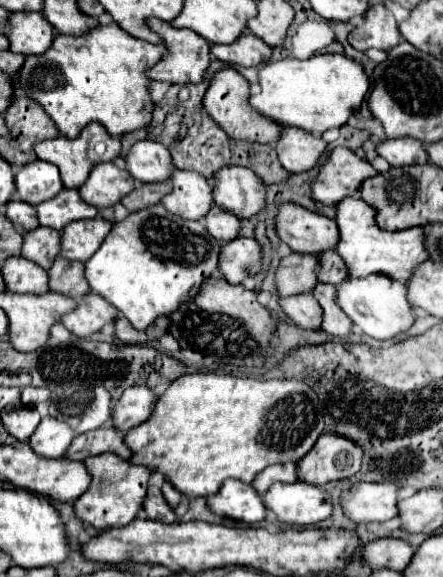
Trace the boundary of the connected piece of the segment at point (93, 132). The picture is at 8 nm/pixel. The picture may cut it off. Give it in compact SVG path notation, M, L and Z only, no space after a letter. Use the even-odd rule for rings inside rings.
M89 123L89 125L83 127L83 131L75 139L67 139L63 135L59 135L59 137L55 137L51 141L39 141L35 145L35 153L37 153L39 159L49 161L49 163L53 163L53 165L59 167L61 181L63 181L65 187L79 189L81 183L85 183L85 179L87 179L87 175L89 175L89 171L91 171L91 167L95 163L111 161L111 159L119 157L119 153L121 153L121 141L119 141L119 137L111 137L101 123ZM97 143L105 143L107 145L107 149L105 149L103 155L97 155L95 153L95 145ZM87 149L89 149L89 159L87 159Z

